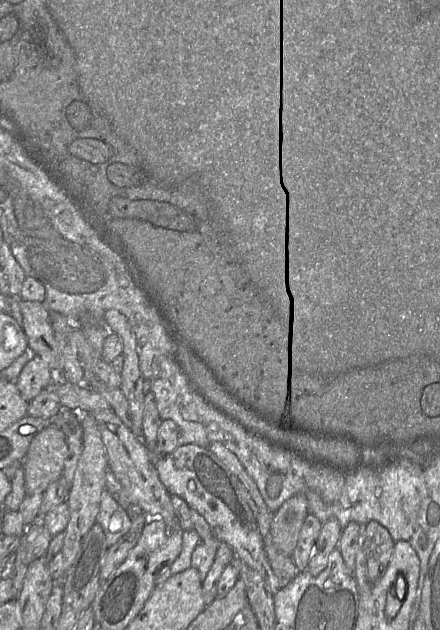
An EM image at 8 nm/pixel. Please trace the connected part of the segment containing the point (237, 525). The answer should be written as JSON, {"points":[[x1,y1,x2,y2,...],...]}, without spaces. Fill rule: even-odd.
{"points":[[196,444,179,445,173,452,154,458,153,464,159,480,168,493,171,496,183,499,191,509,197,511,206,520,215,538,219,542,226,543,231,548,233,558,258,570,265,581,274,590,278,590,277,579,264,549,265,537,262,536,258,528,257,506,240,479,231,471,229,472,225,469,222,462,208,448,203,448]]}

